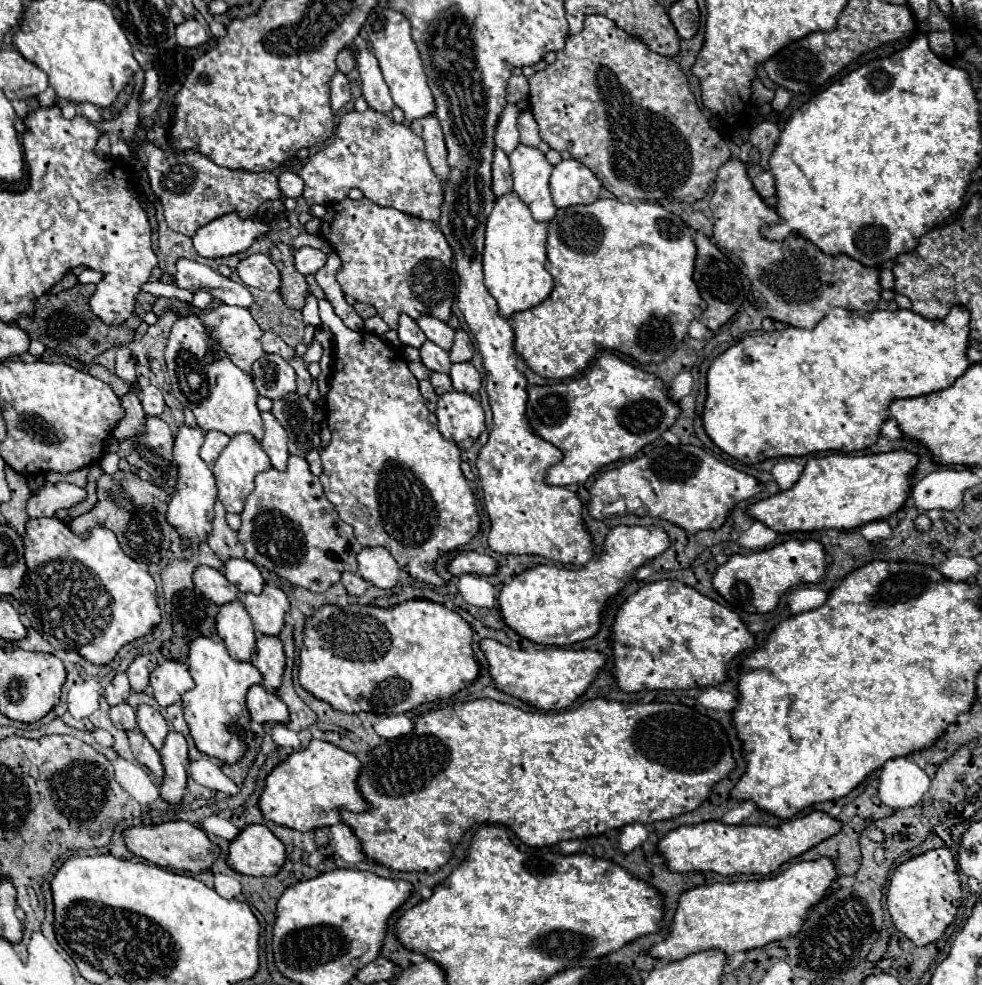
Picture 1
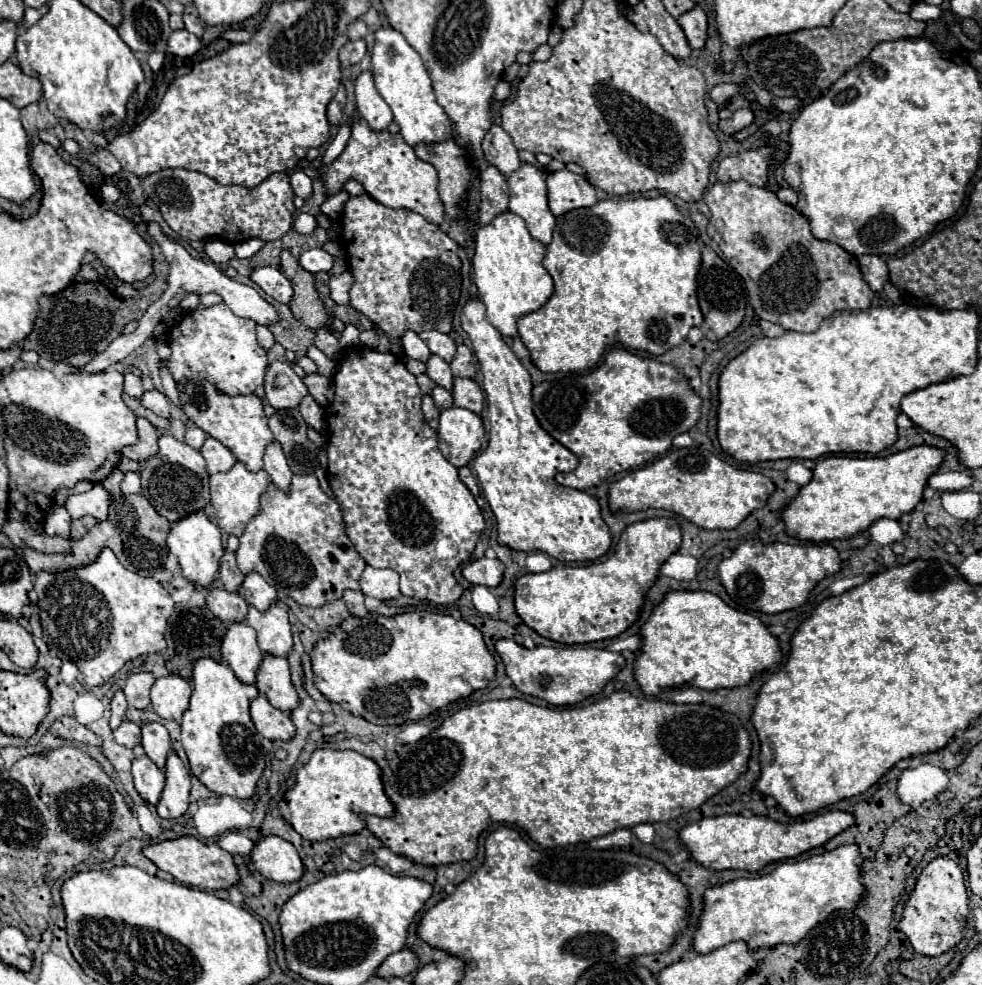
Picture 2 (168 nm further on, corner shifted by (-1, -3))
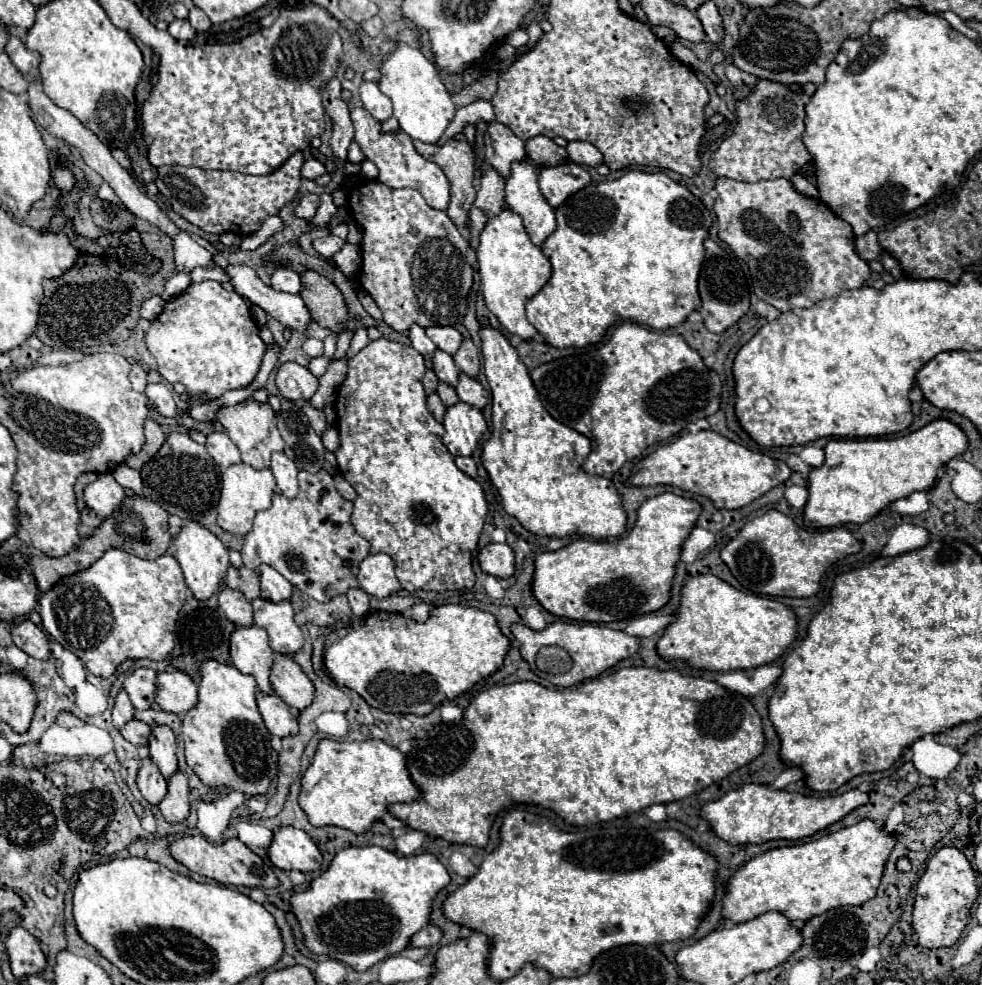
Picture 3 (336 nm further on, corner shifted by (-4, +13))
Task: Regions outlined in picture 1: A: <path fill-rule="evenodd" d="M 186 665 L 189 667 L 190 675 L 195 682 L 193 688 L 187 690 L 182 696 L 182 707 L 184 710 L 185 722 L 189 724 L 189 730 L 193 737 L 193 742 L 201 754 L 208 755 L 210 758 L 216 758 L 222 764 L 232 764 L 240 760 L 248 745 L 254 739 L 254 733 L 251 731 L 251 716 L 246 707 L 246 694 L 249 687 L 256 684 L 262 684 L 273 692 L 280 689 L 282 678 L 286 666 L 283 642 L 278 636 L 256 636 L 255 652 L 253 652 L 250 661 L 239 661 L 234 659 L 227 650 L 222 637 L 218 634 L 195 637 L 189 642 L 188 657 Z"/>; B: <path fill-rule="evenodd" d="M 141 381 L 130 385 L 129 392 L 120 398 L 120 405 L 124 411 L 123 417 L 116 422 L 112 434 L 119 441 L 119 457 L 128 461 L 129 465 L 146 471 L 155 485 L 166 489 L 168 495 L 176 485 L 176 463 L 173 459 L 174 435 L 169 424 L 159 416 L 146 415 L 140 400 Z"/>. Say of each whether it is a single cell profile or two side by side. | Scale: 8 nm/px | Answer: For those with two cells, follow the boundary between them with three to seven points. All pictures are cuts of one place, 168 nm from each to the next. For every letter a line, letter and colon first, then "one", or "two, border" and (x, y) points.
A: two, border (249, 662), (260, 672), (262, 683)
B: two, border (146, 415), (143, 418), (142, 430), (138, 434), (124, 438), (119, 442)

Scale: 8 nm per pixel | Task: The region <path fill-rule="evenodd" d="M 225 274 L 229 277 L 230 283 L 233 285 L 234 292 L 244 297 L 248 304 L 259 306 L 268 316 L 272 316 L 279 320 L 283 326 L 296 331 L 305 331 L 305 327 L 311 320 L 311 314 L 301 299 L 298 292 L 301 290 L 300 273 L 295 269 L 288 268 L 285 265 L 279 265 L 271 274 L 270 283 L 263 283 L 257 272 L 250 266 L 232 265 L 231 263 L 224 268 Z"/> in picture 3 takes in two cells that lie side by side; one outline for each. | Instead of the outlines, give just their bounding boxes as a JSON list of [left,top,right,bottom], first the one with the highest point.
[[224,263,311,331],[269,265,302,294]]

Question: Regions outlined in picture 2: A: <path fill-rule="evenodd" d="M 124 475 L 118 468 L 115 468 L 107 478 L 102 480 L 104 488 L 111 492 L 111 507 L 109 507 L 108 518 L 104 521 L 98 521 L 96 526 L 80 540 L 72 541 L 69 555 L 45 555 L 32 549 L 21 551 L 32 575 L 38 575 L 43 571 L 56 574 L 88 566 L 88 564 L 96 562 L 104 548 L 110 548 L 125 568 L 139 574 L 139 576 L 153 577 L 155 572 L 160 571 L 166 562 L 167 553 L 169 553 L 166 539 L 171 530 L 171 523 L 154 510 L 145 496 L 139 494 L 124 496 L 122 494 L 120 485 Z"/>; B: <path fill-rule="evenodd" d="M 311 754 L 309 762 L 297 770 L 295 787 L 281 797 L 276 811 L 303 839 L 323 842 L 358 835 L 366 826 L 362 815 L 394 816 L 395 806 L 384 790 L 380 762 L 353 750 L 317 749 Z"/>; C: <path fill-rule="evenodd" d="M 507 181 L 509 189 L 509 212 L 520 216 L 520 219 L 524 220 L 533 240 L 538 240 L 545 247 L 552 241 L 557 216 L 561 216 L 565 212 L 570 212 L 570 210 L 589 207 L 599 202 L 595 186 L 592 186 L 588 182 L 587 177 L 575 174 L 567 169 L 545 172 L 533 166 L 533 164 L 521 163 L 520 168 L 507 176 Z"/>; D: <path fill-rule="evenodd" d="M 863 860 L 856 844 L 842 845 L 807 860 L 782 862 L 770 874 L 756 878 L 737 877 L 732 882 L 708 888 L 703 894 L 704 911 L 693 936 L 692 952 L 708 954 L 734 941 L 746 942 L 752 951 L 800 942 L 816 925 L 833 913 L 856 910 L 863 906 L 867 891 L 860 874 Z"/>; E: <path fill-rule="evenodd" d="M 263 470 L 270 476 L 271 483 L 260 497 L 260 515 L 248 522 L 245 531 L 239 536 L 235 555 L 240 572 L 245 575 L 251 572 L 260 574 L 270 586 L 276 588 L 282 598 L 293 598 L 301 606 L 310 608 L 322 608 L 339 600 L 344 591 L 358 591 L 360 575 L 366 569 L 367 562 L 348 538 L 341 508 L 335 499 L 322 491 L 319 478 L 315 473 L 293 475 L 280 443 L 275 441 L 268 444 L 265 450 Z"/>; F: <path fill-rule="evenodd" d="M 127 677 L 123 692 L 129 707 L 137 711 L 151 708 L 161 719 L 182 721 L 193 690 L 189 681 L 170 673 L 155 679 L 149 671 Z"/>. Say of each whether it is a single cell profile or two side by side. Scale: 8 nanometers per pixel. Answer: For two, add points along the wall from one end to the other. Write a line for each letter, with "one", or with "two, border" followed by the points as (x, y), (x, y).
A: one
B: one
C: two, border (547, 172), (545, 177), (547, 206), (555, 217)
D: one
E: two, border (293, 475), (286, 492), (281, 491), (273, 483), (270, 483)
F: two, border (155, 679), (149, 692), (150, 707)

